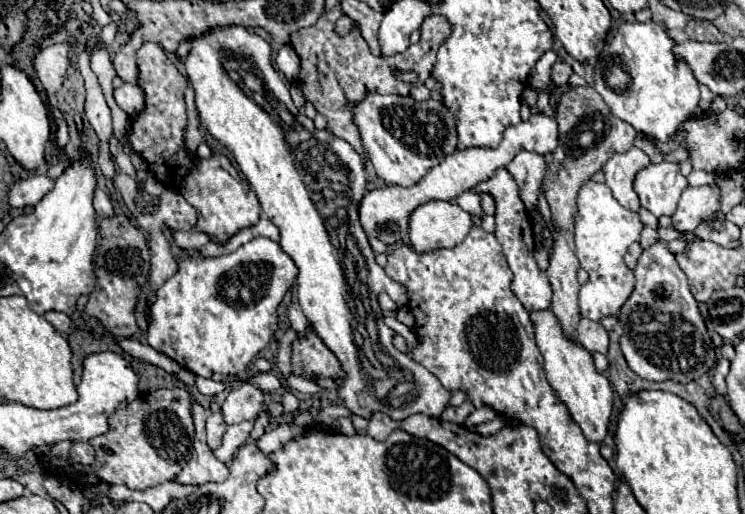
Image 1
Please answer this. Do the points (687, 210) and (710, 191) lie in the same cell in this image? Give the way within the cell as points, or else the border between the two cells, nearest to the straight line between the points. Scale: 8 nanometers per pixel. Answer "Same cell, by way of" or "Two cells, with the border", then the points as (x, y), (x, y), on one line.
Same cell, by way of (699, 202)

